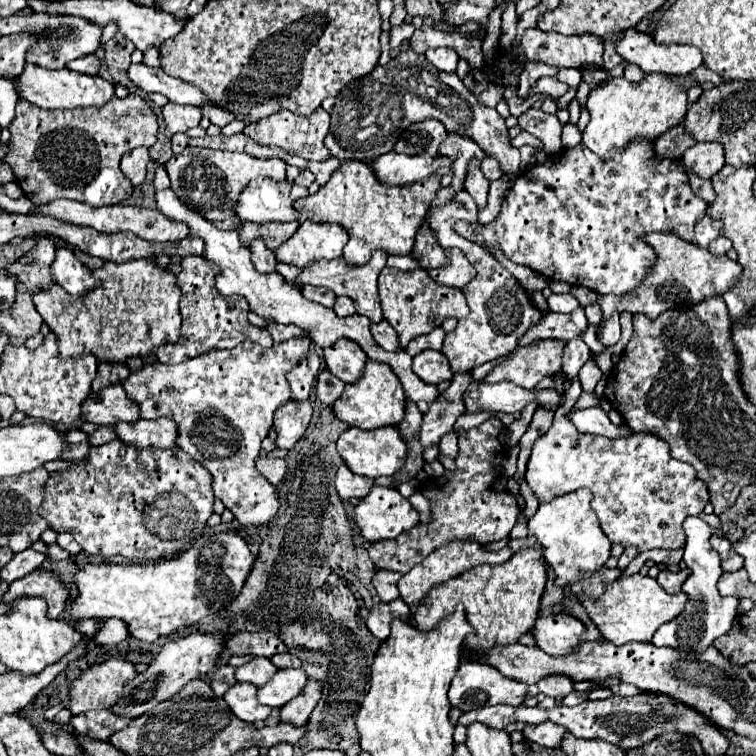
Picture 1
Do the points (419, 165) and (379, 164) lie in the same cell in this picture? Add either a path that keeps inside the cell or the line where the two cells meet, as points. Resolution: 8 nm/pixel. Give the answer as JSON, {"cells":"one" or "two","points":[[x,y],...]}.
{"cells":"one","points":[[399,163]]}

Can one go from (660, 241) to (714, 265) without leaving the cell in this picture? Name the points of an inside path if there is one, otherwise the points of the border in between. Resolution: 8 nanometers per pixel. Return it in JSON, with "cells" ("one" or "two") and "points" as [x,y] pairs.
{"cells":"one","points":[[705,256]]}

